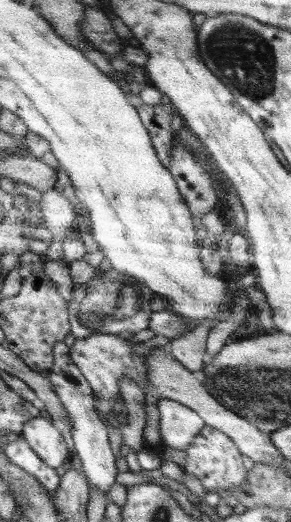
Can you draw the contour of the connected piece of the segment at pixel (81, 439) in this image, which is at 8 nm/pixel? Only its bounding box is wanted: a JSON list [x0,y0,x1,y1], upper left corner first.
[46,341,119,500]

